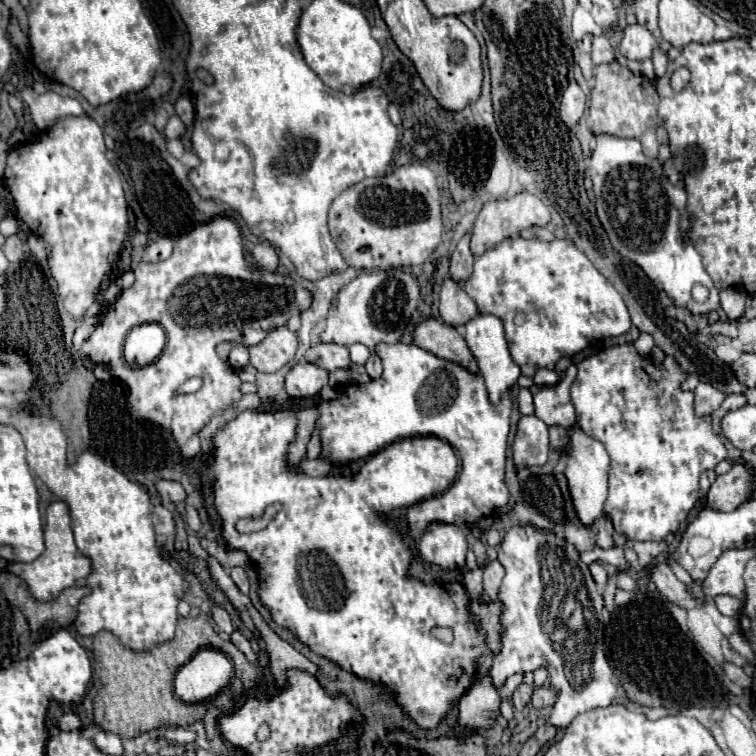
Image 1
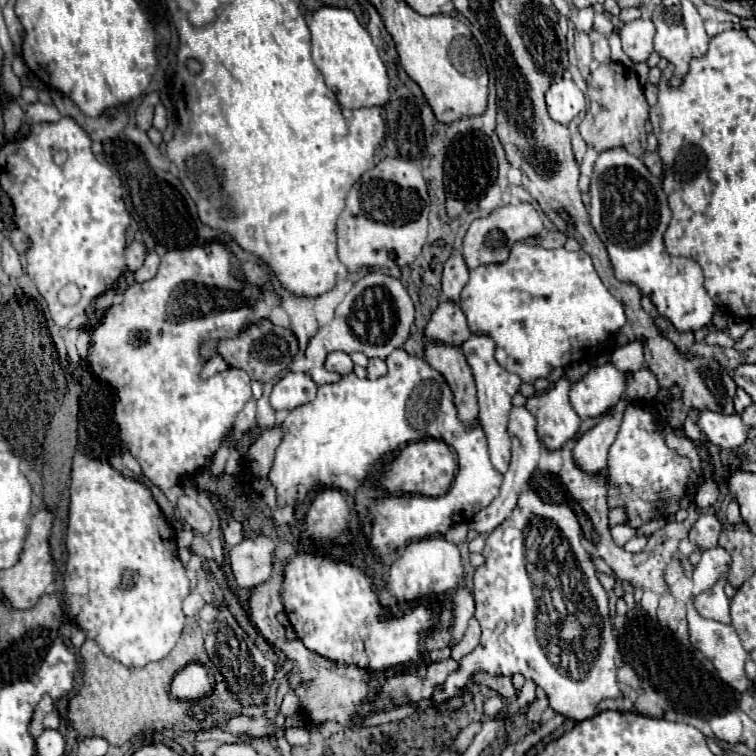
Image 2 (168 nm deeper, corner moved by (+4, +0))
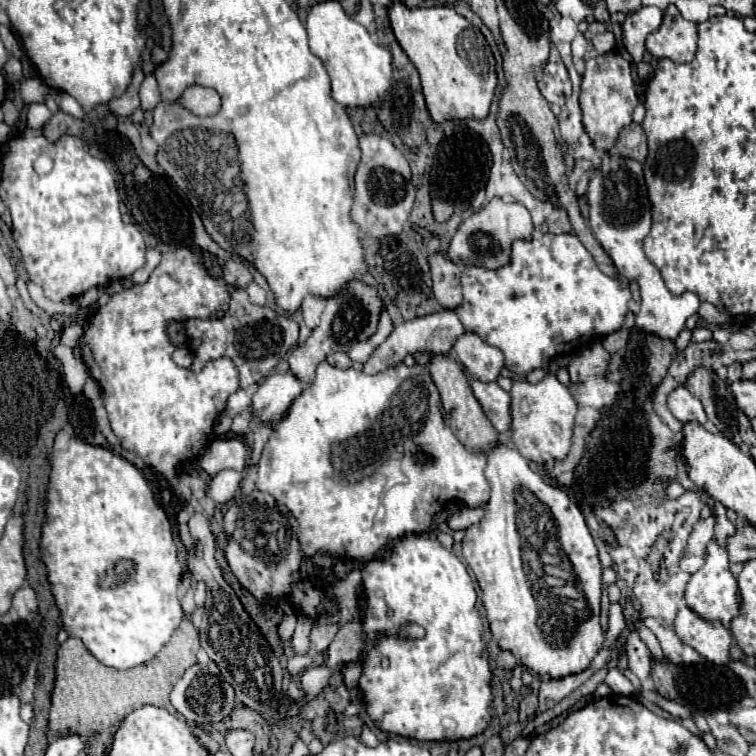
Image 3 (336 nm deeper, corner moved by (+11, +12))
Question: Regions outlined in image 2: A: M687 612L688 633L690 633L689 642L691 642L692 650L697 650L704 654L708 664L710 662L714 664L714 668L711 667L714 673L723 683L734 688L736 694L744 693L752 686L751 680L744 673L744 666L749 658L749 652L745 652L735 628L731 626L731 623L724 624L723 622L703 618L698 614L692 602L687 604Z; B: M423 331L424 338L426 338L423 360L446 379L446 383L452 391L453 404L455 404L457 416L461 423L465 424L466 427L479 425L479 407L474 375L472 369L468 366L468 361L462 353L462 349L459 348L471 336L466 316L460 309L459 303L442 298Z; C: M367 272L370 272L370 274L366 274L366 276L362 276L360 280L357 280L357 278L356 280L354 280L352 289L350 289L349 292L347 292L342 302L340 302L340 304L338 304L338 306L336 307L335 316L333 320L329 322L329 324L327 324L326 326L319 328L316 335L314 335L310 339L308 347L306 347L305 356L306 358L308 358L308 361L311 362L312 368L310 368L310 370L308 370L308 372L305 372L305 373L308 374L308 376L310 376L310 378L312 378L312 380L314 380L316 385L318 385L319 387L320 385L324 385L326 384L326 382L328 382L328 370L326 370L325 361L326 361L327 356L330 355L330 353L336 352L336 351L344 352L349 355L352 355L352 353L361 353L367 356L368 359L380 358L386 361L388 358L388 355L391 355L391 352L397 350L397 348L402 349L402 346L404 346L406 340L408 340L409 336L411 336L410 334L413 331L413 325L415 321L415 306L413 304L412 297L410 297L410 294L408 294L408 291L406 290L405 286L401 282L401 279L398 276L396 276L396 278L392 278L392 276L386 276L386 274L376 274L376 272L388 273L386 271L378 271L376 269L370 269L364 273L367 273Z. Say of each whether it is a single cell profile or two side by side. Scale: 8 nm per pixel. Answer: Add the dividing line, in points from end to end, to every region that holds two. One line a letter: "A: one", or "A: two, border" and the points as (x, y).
A: one
B: two, border (426, 341), (442, 343), (458, 346)
C: one

